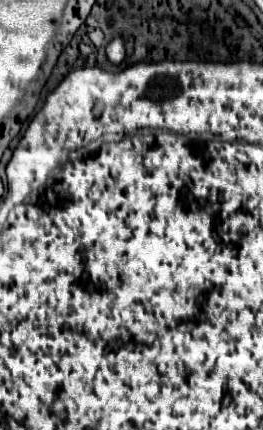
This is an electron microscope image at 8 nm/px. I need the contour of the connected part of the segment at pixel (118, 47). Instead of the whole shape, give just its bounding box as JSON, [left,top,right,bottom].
[106,38,126,64]

